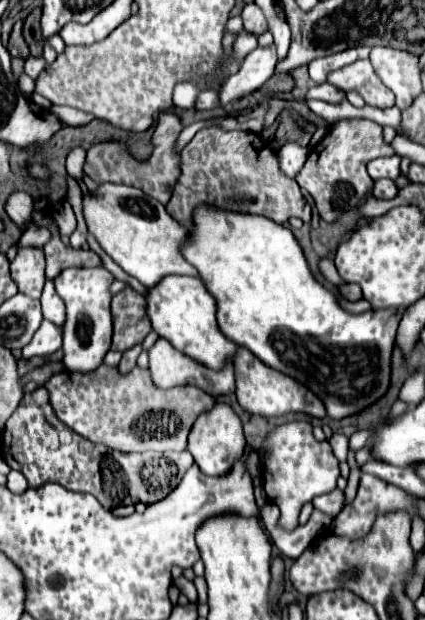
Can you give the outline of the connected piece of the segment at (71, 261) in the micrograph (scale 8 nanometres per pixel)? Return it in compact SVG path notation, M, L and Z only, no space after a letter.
M55 221L49 223L49 231L51 231L51 239L43 247L45 261L47 261L47 269L45 269L47 279L55 279L63 269L73 267L73 265L75 267L99 267L101 265L101 259L97 253L93 253L89 249L87 251L85 249L73 249L69 245L65 245L59 239Z

